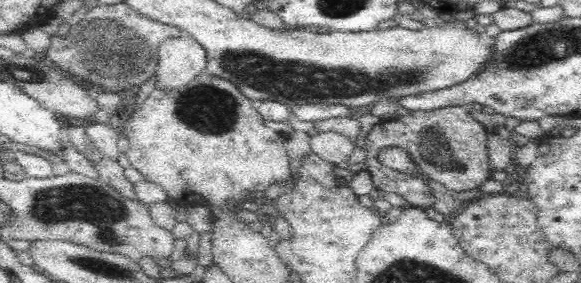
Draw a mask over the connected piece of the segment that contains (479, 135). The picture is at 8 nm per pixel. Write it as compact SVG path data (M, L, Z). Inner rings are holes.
M450 106L435 110L416 110L401 116L399 119L382 120L375 124L366 136L366 170L370 172L374 186L377 190L395 192L401 195L411 206L430 208L435 203L435 210L444 214L455 214L457 204L451 208L435 202L435 198L421 198L415 196L417 188L429 194L429 182L437 196L449 198L449 190L461 192L481 187L489 180L490 166L487 158L486 142L488 133L475 118L471 116L466 106ZM383 162L383 164L381 164ZM414 166L419 168L419 174L425 180L403 180L405 176L397 176L395 170L403 173L414 173ZM449 166L449 168L447 168ZM443 184L443 186L439 186Z

